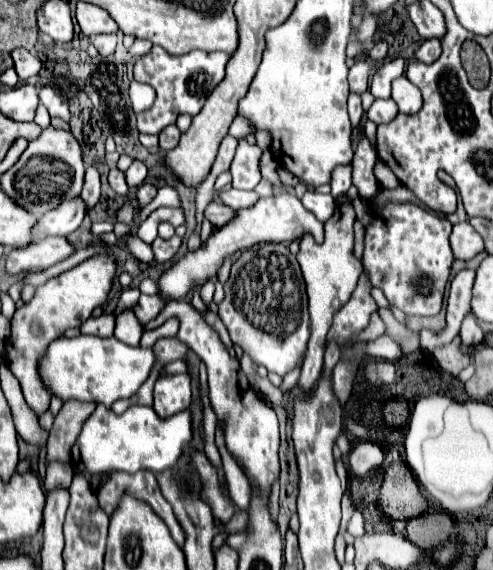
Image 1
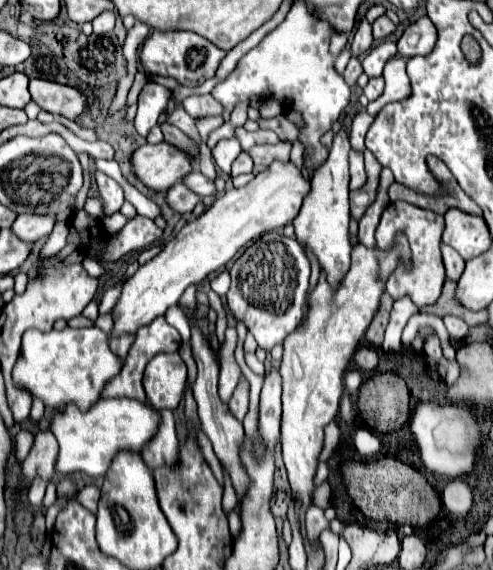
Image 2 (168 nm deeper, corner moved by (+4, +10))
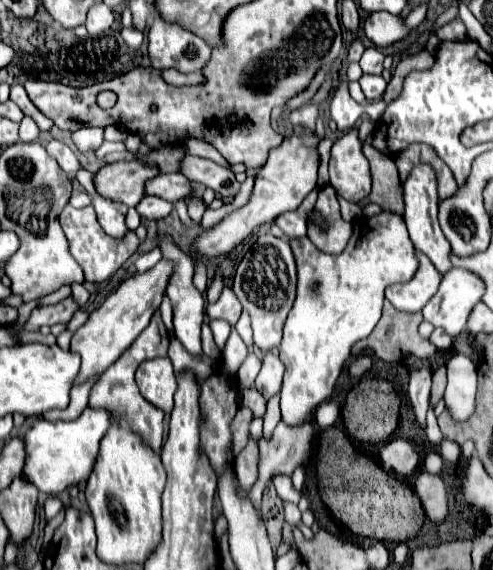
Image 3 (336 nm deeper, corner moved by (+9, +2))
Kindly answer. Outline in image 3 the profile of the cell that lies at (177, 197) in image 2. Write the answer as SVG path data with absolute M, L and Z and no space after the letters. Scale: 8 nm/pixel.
M145 196L143 202L139 202L137 212L149 220L157 220L157 218L167 218L173 212L173 204L169 200L163 200L159 196Z

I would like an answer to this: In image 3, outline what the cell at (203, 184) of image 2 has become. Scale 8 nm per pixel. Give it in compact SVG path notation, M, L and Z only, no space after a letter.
M179 172L159 174L151 182L147 182L147 194L161 196L169 202L179 202L179 200L187 200L193 194L193 188L191 182L183 178L183 174Z

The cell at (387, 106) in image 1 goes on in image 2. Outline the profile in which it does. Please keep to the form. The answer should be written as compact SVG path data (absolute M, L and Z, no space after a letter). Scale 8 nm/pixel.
M382 76L380 78L370 78L368 84L364 86L364 94L366 94L368 100L376 100L382 94L382 90L384 90L384 78Z

